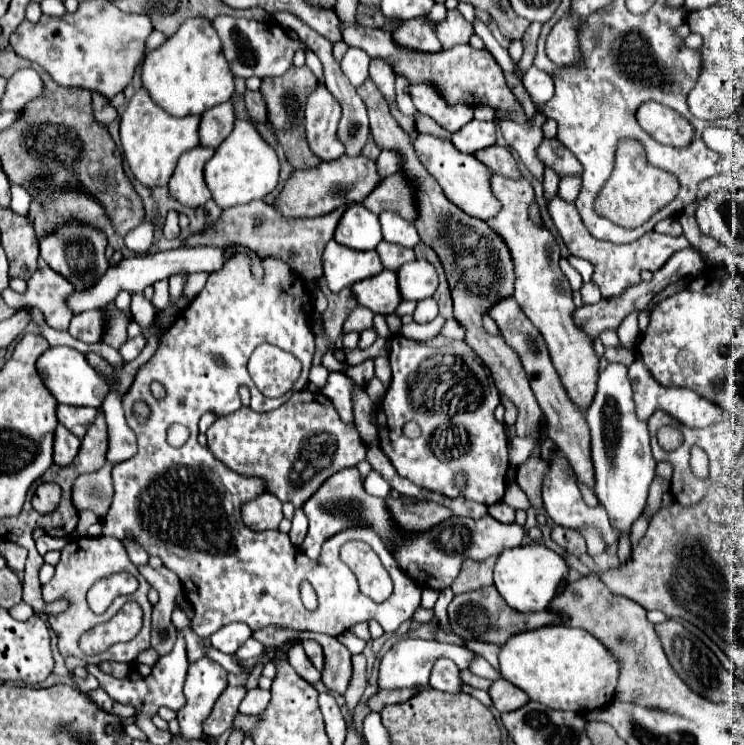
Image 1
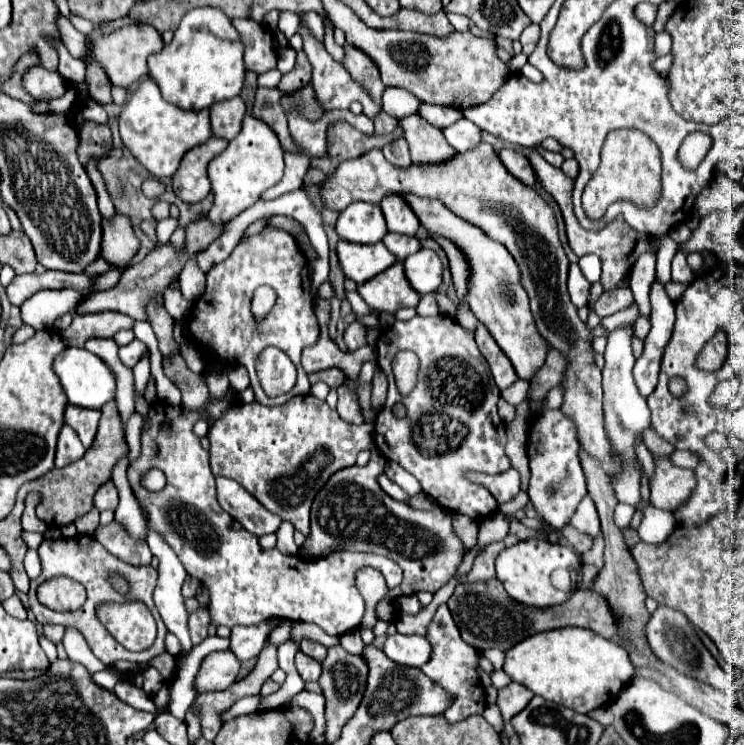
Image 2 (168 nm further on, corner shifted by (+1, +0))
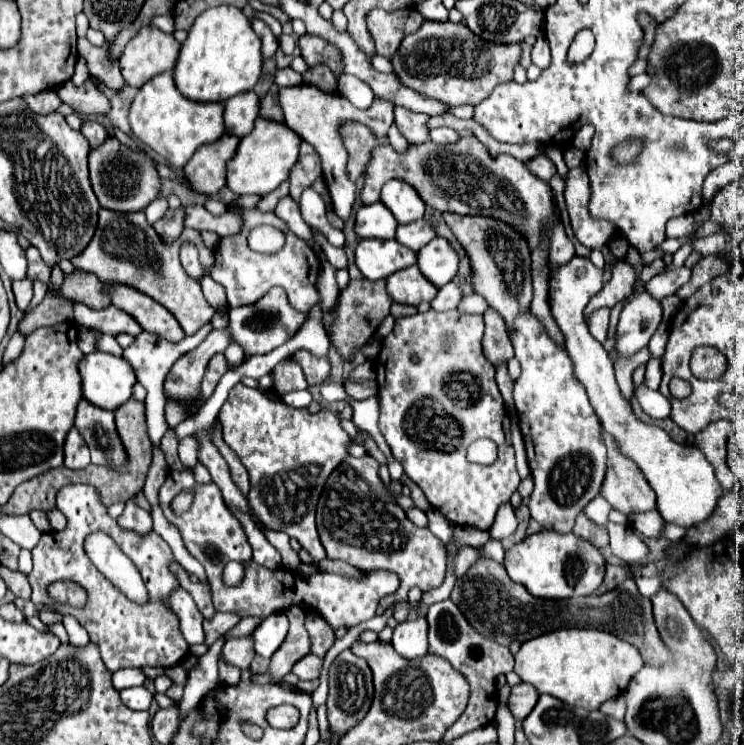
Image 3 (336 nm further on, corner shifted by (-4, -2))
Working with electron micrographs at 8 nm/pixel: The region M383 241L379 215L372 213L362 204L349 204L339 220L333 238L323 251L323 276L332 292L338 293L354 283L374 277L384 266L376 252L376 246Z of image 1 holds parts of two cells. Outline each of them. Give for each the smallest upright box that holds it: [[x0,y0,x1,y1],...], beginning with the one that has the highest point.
[[333,204,383,251],[323,238,384,293]]

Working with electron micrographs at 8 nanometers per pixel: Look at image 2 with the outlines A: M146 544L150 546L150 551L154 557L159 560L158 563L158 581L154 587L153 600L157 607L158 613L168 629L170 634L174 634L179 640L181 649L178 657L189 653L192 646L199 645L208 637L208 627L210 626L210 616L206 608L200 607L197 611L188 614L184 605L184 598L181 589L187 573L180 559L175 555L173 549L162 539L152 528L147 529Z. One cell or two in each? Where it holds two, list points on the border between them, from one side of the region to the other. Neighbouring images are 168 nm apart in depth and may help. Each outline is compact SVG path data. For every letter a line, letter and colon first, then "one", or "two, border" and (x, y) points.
A: two, border (188, 614), (187, 630), (192, 645)

